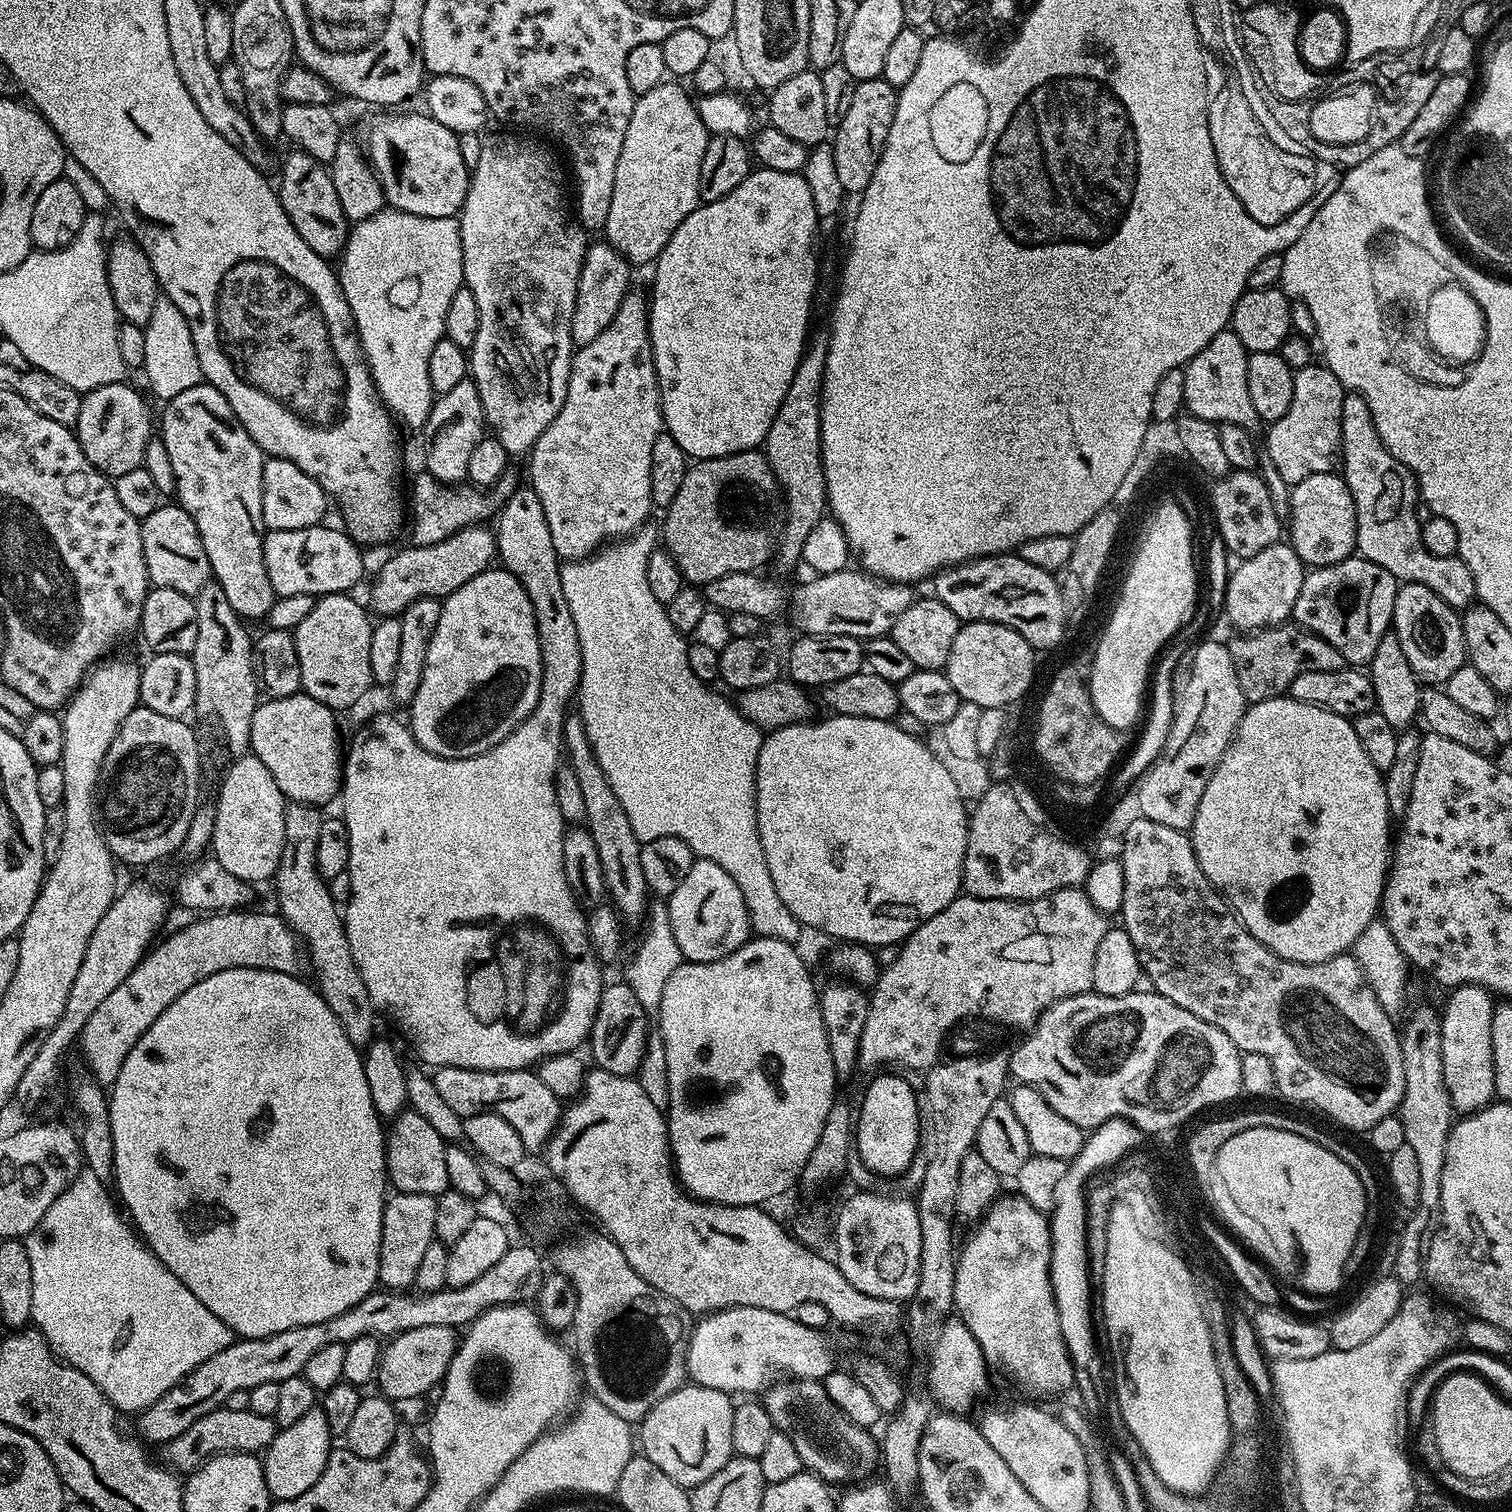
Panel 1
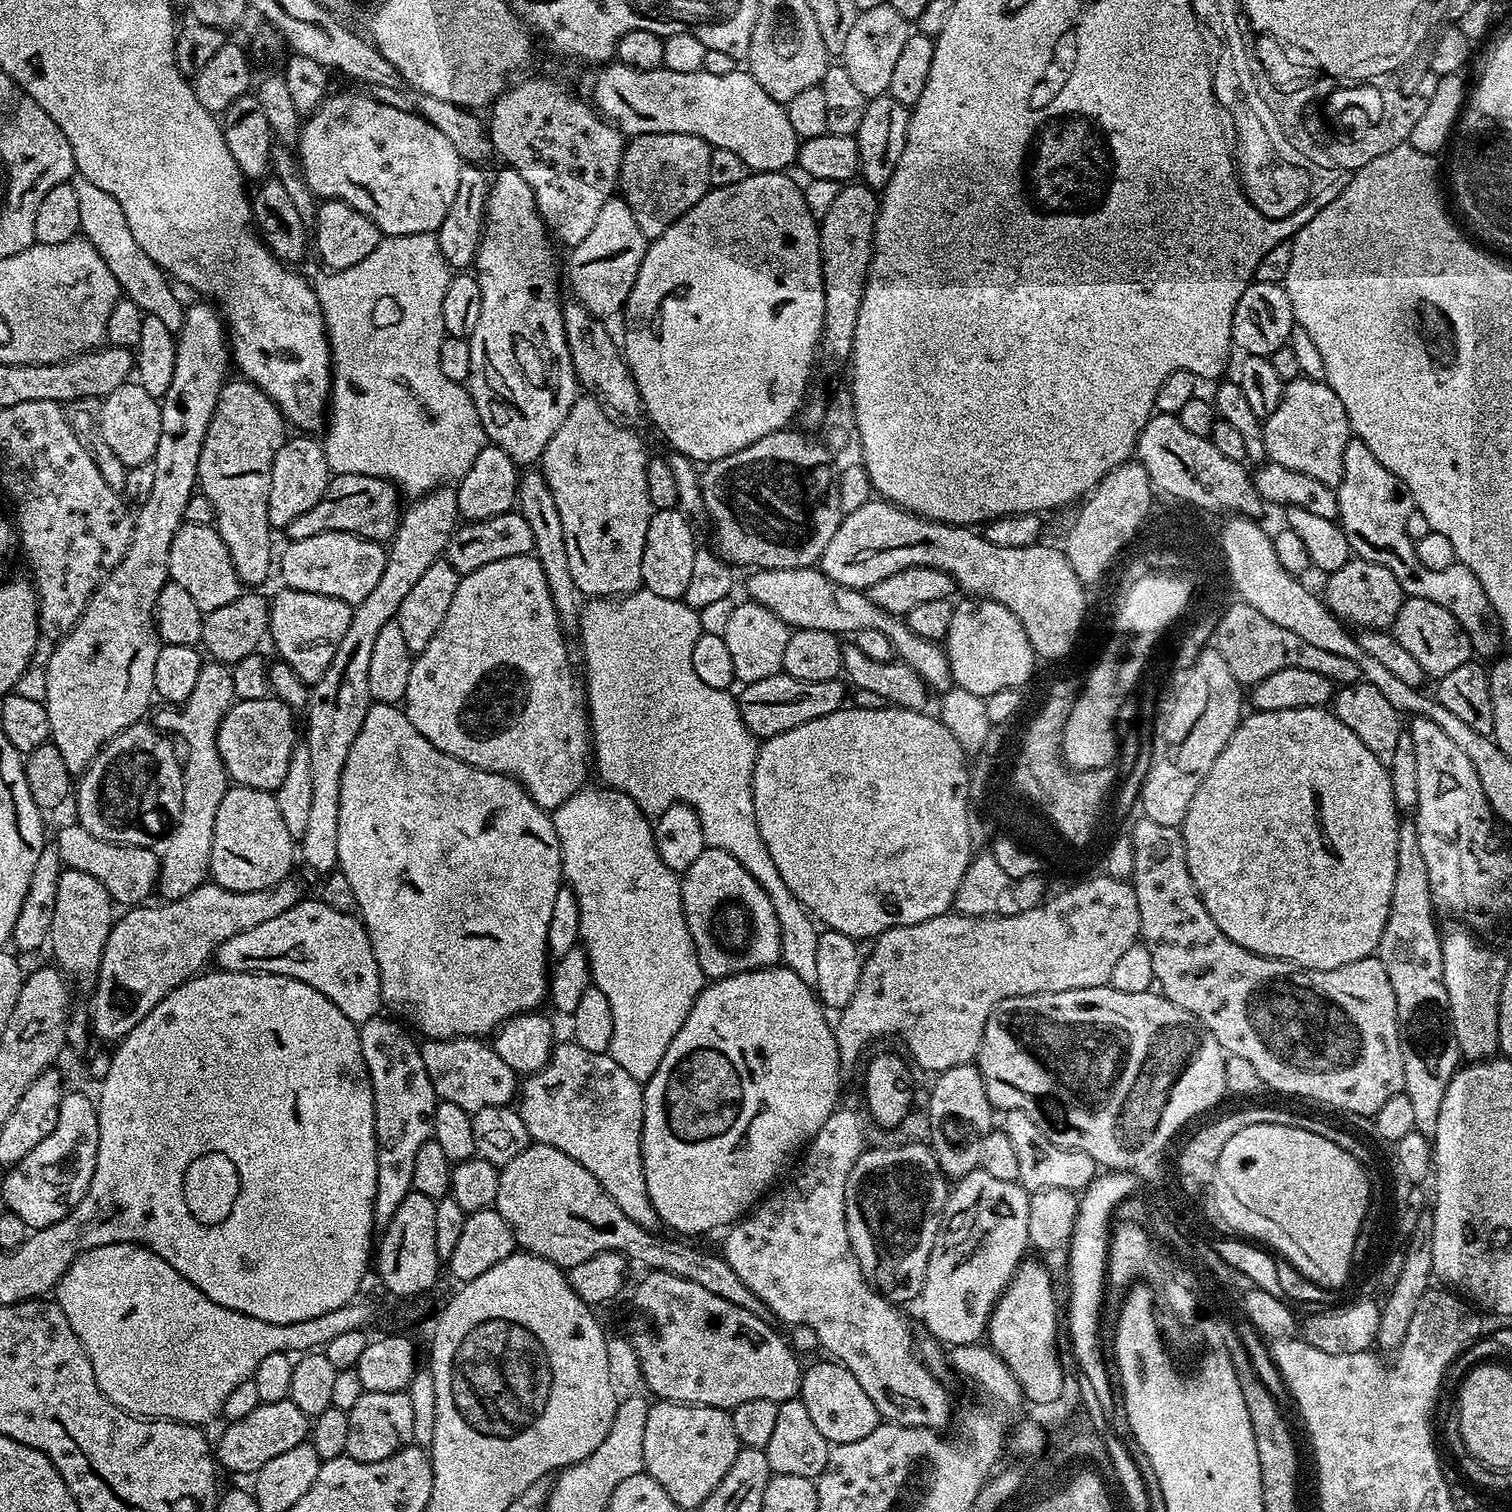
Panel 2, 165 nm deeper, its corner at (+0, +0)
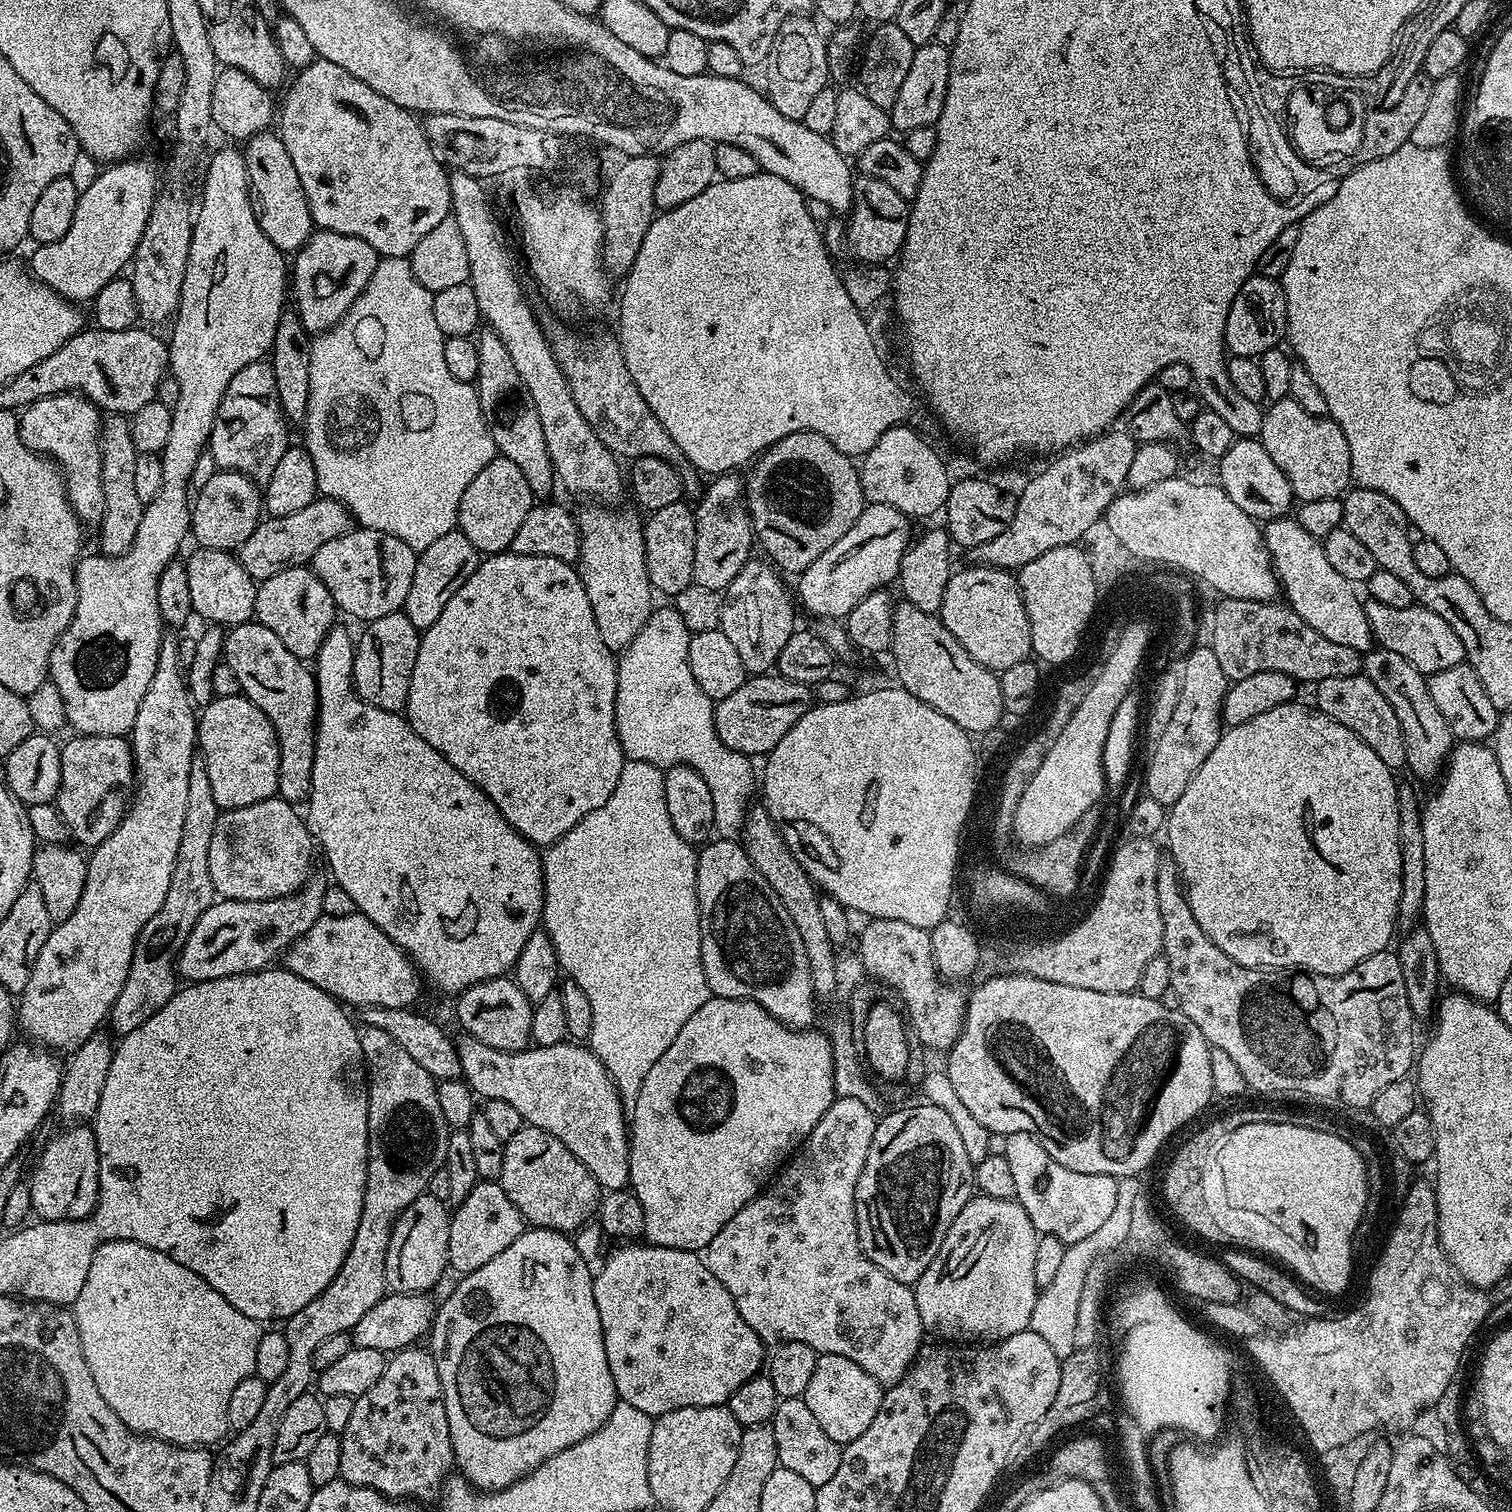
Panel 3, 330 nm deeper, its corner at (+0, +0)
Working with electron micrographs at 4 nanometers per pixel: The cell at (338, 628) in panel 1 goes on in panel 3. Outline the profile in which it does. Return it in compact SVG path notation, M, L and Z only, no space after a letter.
M311 567L287 568L270 578L259 581L256 590L255 619L262 626L274 630L282 638L286 650L299 660L308 662L316 657L326 634L334 626L332 620L338 609L330 590L316 577Z

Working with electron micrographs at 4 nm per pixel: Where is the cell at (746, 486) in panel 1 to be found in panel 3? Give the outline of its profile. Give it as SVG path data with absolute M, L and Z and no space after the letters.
M795 432L794 434L786 434L786 438L782 438L779 442L772 445L767 452L763 453L763 455L751 465L750 471L752 471L752 473L746 476L746 483L744 485L744 499L748 509L748 516L752 519L752 535L755 543L759 545L759 547L760 544L764 547L765 554L763 553L763 555L784 574L787 574L787 572L793 572L793 574L805 572L810 566L810 562L814 562L814 558L826 554L826 550L830 550L830 546L834 546L834 542L838 542L838 538L842 538L842 534L846 534L846 530L850 530L850 526L854 526L854 522L863 514L866 507L862 486L860 485L860 473L857 465L854 463L853 457L842 454L842 450L835 448L828 439L817 432Z

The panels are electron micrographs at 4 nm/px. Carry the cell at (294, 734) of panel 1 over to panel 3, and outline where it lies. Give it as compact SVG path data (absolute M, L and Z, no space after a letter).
M218 696L203 705L198 716L198 752L206 774L210 778L210 790L214 790L214 802L222 810L250 806L254 802L268 800L277 795L278 742L266 714L243 696Z

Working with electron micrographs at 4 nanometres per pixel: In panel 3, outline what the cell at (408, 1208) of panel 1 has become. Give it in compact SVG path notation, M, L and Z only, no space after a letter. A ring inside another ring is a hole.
M430 1195L414 1198L406 1210L397 1218L392 1227L390 1246L386 1254L386 1274L389 1285L401 1292L428 1294L444 1276L449 1267L448 1243L450 1242L450 1212L445 1201ZM396 1284L396 1285L395 1285Z

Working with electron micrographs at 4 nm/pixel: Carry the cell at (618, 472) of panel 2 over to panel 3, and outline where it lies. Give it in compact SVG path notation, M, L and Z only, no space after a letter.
M588 506L584 513L579 513L580 526L580 558L578 571L580 581L586 586L586 598L590 598L590 610L594 610L594 622L598 622L598 634L602 634L602 642L611 648L613 653L623 653L646 626L652 617L654 589L646 570L646 554L644 553L644 526L641 517L615 516L615 511L604 506Z

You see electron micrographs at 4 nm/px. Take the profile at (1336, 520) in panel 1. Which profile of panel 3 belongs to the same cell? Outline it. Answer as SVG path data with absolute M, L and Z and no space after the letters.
M1237 438L1230 446L1230 450L1226 450L1226 454L1218 461L1218 468L1220 468L1218 483L1230 498L1230 502L1234 502L1238 510L1251 516L1253 520L1257 522L1282 520L1293 511L1294 497L1290 482L1286 474L1278 470L1274 458L1266 454L1266 446L1262 446L1259 439Z

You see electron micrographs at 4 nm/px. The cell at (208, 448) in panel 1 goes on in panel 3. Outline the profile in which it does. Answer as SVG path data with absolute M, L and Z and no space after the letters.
M256 360L250 366L242 366L230 386L226 386L223 402L218 406L212 433L208 439L207 451L217 469L240 472L255 482L267 482L274 474L274 466L290 446L289 425L278 398L271 363Z

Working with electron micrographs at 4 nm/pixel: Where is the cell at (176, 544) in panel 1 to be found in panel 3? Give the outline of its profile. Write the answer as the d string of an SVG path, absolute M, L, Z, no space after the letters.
M197 547L196 553L186 560L188 573L190 574L190 602L192 611L197 617L208 620L212 626L235 626L237 624L247 624L256 615L256 590L257 581L252 575L240 565L239 559L231 551L222 549L208 549Z

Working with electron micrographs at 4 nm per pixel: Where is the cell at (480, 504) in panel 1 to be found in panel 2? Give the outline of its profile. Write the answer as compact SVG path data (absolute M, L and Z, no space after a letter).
M370 474L333 475L326 486L326 494L306 514L294 518L286 529L289 541L314 538L323 532L345 532L377 542L391 541L402 515L401 493L397 485Z

